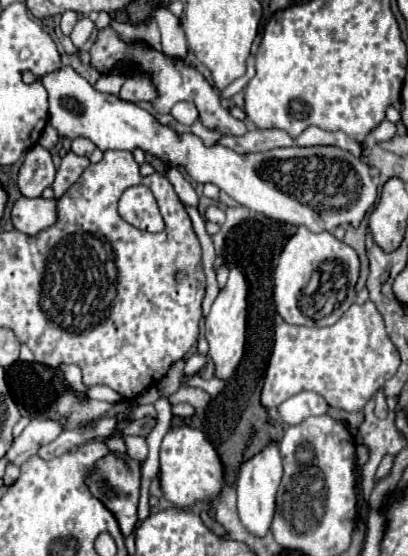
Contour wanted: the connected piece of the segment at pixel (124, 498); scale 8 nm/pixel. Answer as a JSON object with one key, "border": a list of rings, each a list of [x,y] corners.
{"border":[[[108,452],[104,458],[100,458],[100,462],[94,462],[84,482],[92,492],[92,496],[96,496],[114,514],[122,536],[128,538],[138,522],[136,510],[138,510],[138,498],[140,498],[140,464],[132,460],[128,454]]]}

